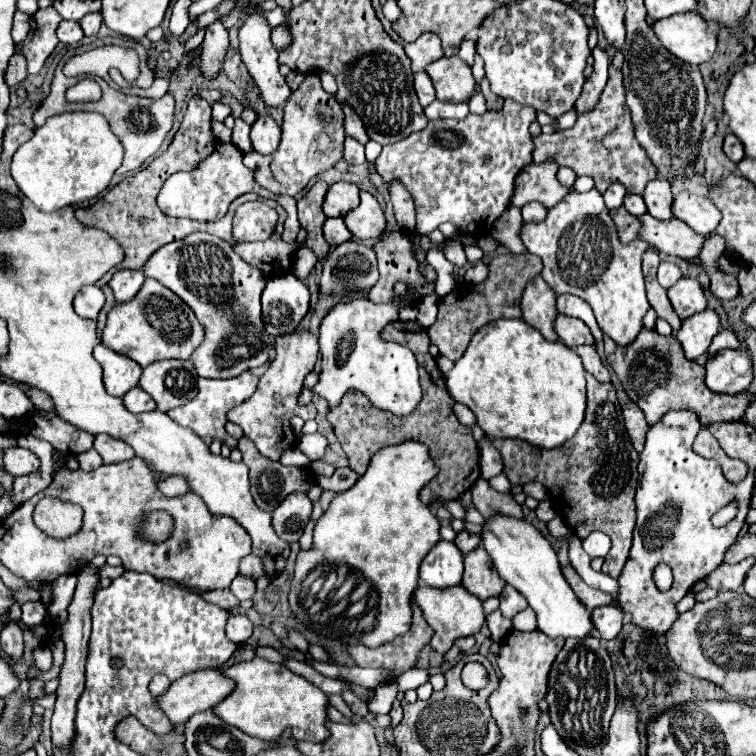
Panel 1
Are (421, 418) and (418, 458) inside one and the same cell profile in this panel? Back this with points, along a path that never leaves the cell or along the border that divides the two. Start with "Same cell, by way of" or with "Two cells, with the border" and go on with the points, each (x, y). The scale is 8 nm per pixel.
Two cells, with the border (379, 452), (384, 447), (399, 445), (406, 441), (422, 442), (428, 447), (430, 457), (437, 467), (437, 473), (420, 491), (420, 498)

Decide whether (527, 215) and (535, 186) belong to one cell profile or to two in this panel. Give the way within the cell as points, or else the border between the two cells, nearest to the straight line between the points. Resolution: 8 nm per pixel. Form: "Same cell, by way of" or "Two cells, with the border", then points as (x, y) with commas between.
Two cells, with the border (521, 208), (524, 205), (526, 205), (526, 203), (537, 201), (540, 202), (542, 205), (545, 205), (549, 210)

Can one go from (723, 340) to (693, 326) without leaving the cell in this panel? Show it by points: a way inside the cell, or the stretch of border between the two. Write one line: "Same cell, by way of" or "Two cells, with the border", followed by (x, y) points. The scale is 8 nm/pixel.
Two cells, with the border (706, 354), (706, 351), (708, 350), (708, 347), (710, 346), (712, 339), (719, 333), (719, 330), (721, 329)

